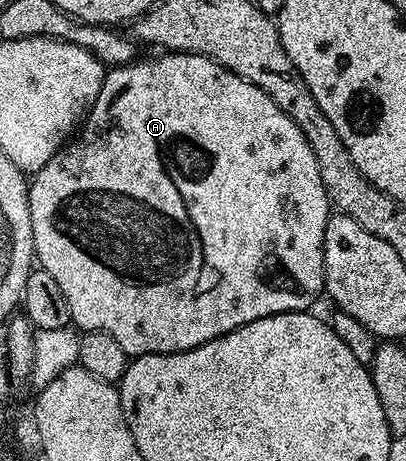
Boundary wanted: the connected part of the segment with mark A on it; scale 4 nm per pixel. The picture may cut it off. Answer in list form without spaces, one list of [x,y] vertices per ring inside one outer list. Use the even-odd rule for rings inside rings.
[[[170,50],[155,55],[159,56],[153,57],[152,60],[136,58],[130,64],[120,64],[112,67],[104,75],[101,90],[97,94],[95,101],[92,102],[81,127],[78,129],[77,135],[70,142],[64,143],[63,147],[59,149],[59,153],[53,158],[49,158],[49,162],[45,162],[45,166],[41,166],[41,170],[30,177],[27,189],[29,214],[31,215],[31,225],[33,226],[35,260],[38,267],[47,271],[50,277],[57,282],[58,289],[61,290],[61,294],[64,295],[64,300],[68,304],[70,323],[83,332],[104,332],[109,334],[121,345],[121,350],[125,350],[125,354],[129,358],[144,356],[145,354],[169,354],[170,352],[193,350],[221,334],[229,334],[229,330],[237,330],[237,326],[245,326],[249,322],[257,322],[257,318],[269,318],[273,314],[281,314],[282,312],[308,311],[312,307],[311,303],[318,298],[319,292],[321,296],[321,293],[324,291],[323,239],[325,238],[327,218],[333,212],[333,205],[328,200],[327,191],[321,182],[321,170],[317,170],[317,158],[313,158],[313,150],[309,146],[305,134],[297,126],[297,122],[293,122],[293,118],[289,118],[289,114],[285,114],[285,110],[281,110],[281,106],[277,106],[277,102],[273,102],[270,94],[257,86],[253,86],[253,82],[233,74],[233,70],[221,66],[216,60],[208,56],[202,56],[196,52],[173,52]]]

